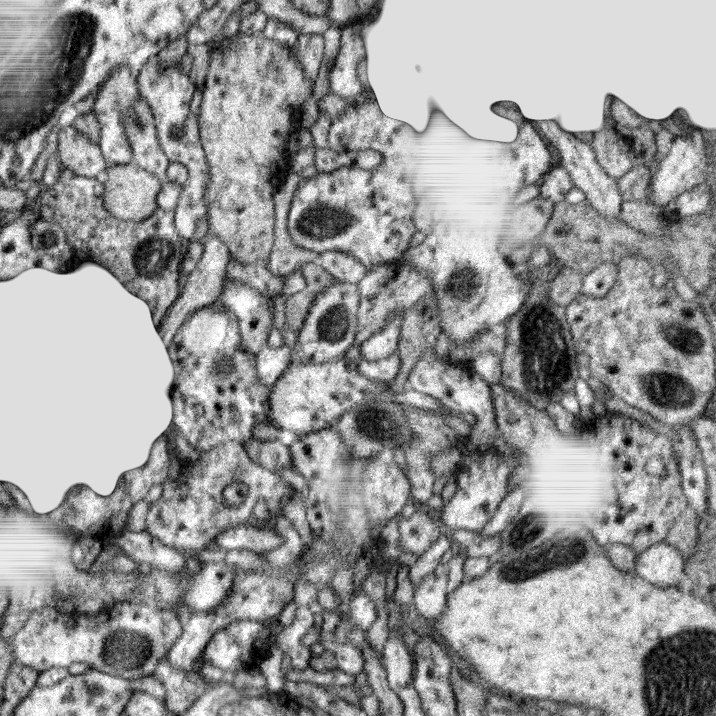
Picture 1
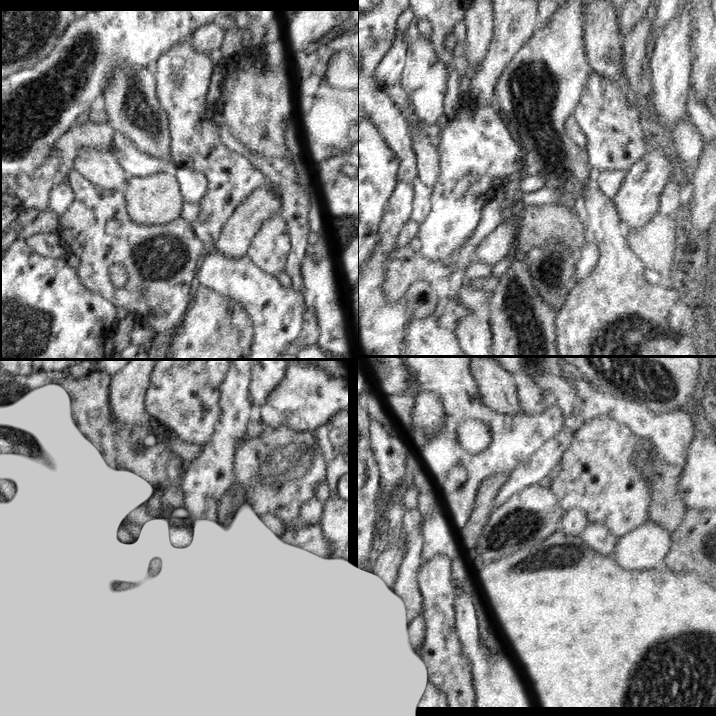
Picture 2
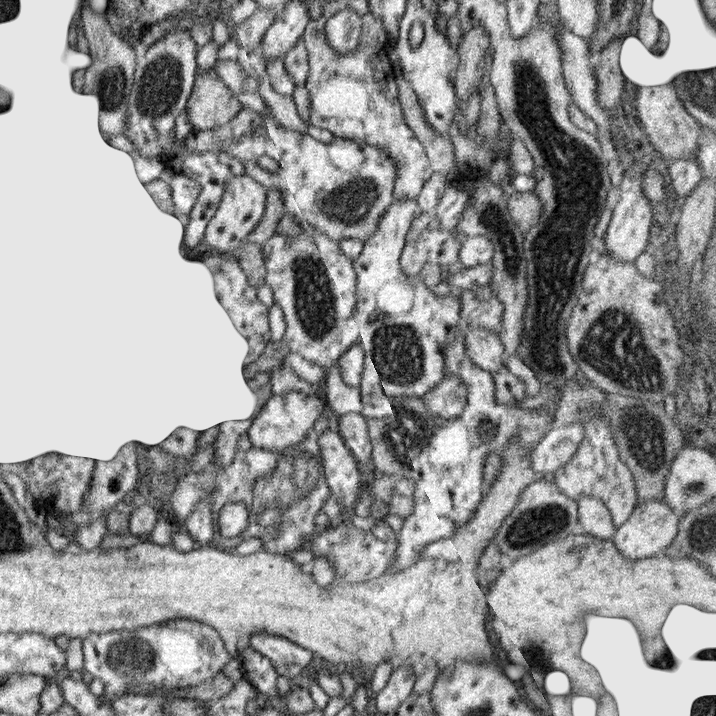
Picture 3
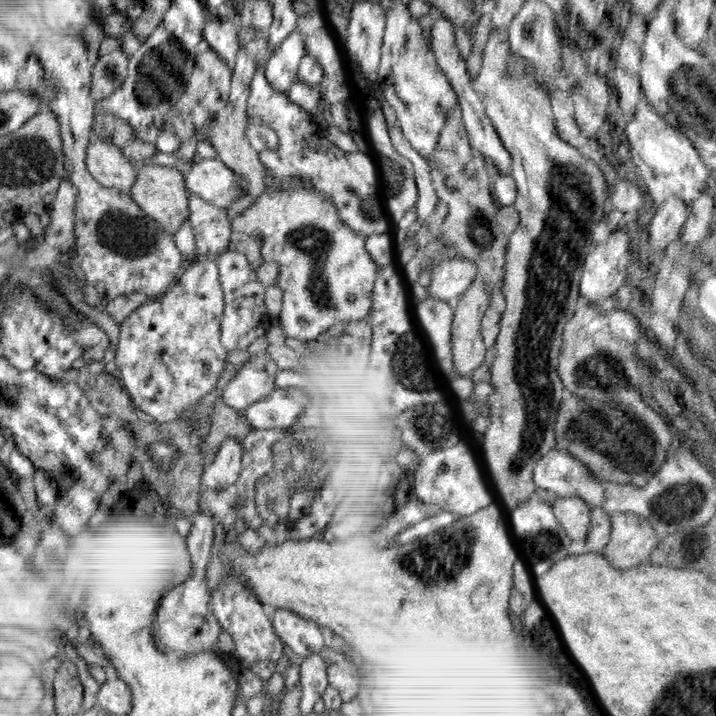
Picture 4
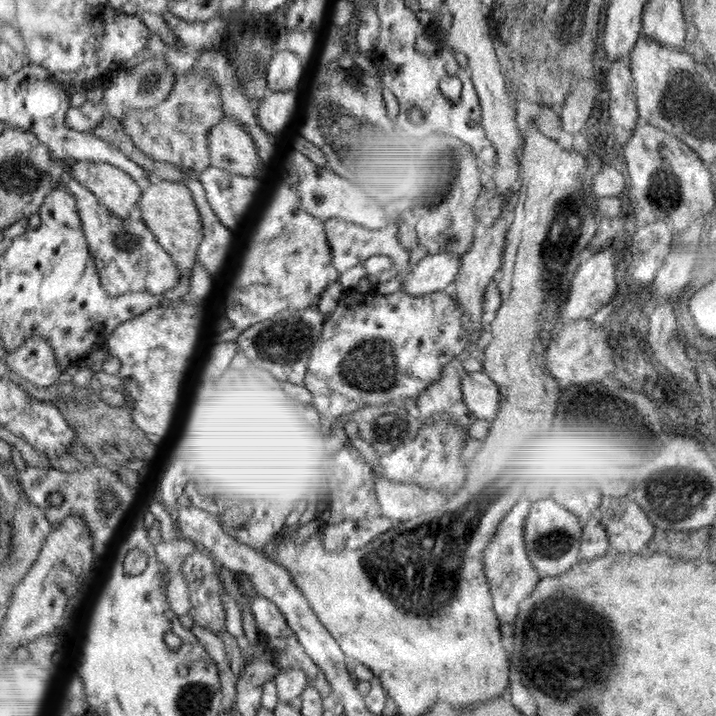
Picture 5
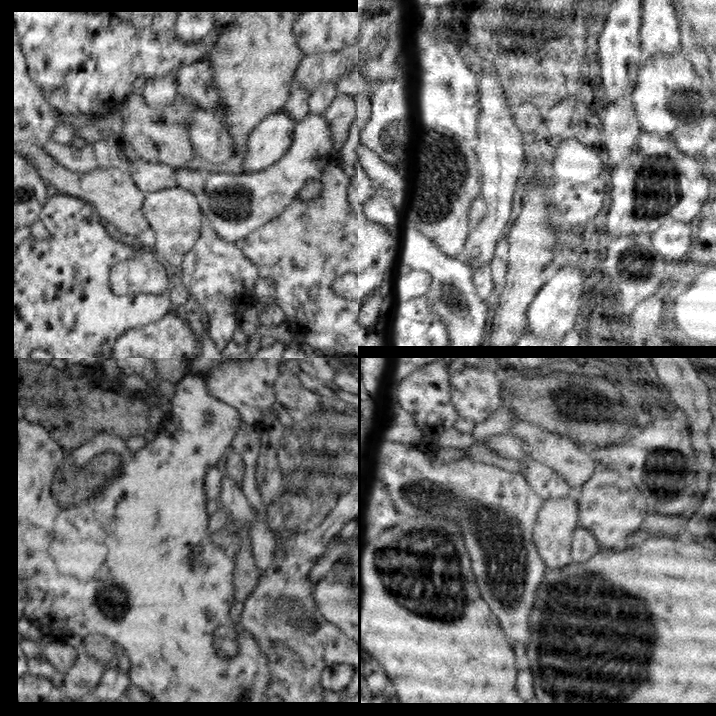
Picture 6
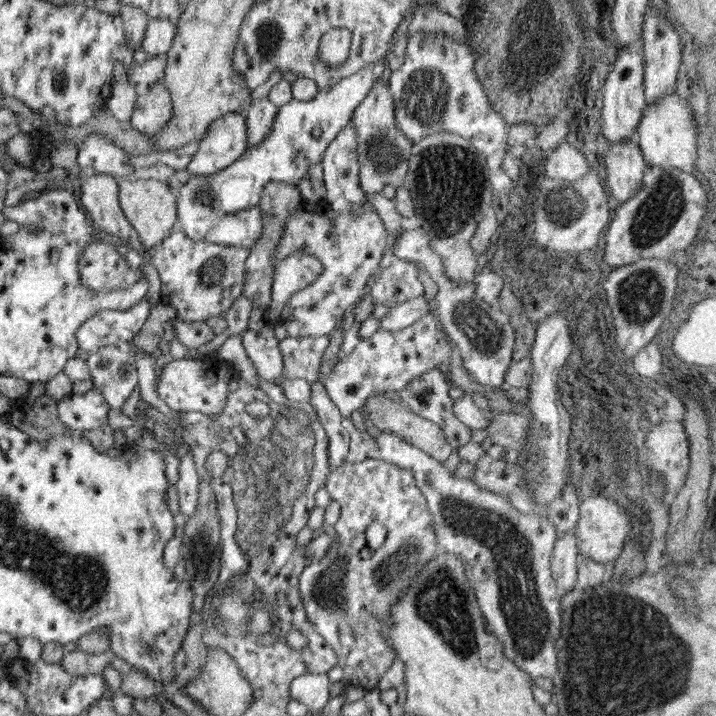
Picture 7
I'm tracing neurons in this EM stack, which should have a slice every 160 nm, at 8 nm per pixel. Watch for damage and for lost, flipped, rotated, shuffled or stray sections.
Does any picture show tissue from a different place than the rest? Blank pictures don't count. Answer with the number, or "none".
none

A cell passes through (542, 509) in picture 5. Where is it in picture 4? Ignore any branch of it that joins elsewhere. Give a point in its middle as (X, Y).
(532, 543)

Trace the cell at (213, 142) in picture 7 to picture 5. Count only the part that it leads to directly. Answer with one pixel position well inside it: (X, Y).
(281, 110)

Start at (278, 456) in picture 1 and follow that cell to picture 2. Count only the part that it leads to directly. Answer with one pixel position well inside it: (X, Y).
(277, 472)

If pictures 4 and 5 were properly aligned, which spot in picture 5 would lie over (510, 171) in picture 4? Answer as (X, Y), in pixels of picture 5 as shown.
(510, 161)

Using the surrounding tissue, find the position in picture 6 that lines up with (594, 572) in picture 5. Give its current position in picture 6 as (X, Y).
(591, 560)

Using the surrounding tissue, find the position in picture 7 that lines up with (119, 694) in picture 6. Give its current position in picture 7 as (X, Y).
(97, 708)

